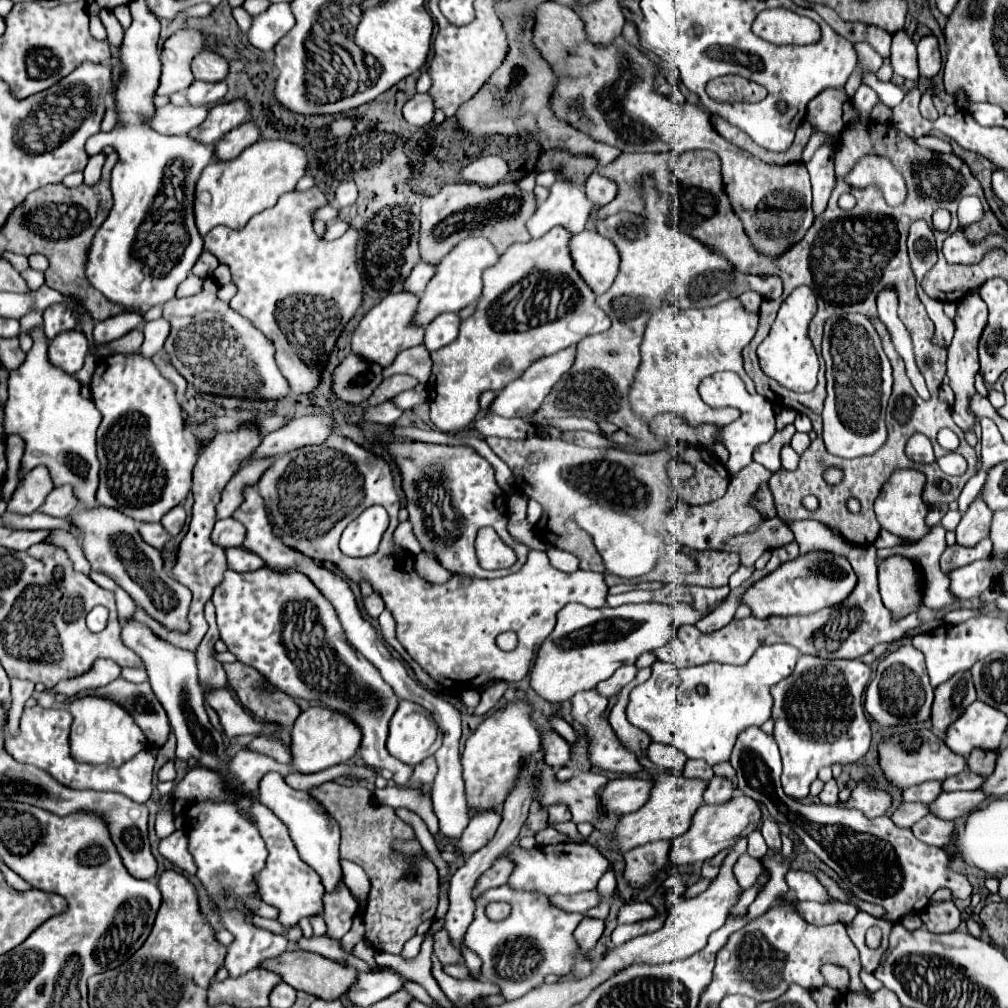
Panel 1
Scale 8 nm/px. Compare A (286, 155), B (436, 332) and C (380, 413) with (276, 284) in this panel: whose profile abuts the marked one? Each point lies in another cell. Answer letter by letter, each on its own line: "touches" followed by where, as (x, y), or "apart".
A: touches (250, 217)
B: apart
C: apart

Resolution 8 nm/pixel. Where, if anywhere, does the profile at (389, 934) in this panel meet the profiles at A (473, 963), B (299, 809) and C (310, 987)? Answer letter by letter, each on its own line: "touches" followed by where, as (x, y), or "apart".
A: apart
B: touches (331, 819)
C: apart

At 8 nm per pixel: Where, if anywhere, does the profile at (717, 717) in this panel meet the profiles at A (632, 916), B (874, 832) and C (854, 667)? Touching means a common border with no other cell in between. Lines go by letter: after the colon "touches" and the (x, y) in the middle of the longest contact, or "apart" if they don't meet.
A: apart
B: touches (737, 736)
C: touches (778, 683)

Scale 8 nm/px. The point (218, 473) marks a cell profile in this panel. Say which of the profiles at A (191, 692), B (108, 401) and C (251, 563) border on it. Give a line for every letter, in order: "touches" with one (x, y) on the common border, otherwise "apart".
A: touches (161, 636)
B: touches (193, 468)
C: touches (225, 559)

